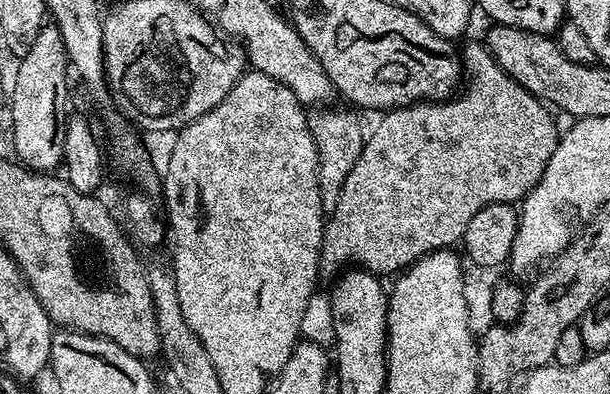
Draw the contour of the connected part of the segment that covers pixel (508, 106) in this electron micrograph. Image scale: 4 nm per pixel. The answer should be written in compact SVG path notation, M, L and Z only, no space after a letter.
M480 40L477 41L471 42L459 53L463 73L467 78L463 85L463 89L466 89L465 94L462 92L448 101L423 101L415 105L402 105L400 109L388 110L382 116L385 118L374 127L373 134L370 132L366 136L365 146L361 149L359 159L355 159L355 167L351 167L351 175L347 175L347 183L343 183L343 191L339 191L339 203L335 203L331 216L325 222L325 240L321 243L319 268L322 274L337 275L346 267L353 266L378 275L393 272L396 274L412 265L414 261L418 261L426 253L449 249L456 241L458 244L464 238L467 223L471 223L471 219L475 219L475 215L479 215L483 207L491 203L520 202L541 181L545 165L551 159L559 140L559 128L557 129L552 117L554 114L547 108L546 102L539 100L534 93L529 93L515 79L511 79L511 75L507 75L507 71L503 71L503 67L499 67L497 60L489 54L488 48Z

